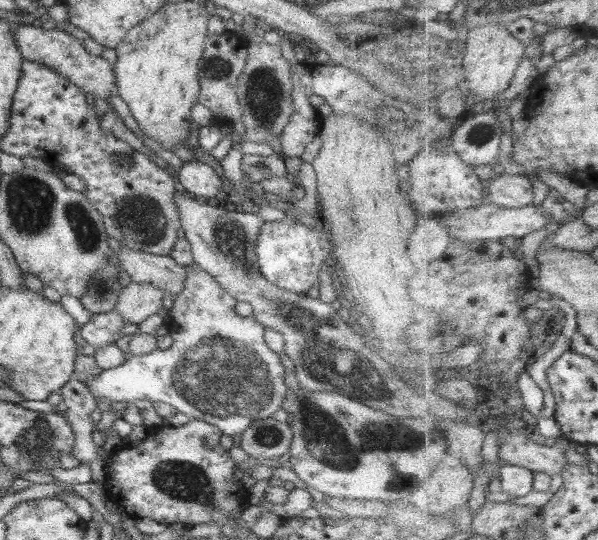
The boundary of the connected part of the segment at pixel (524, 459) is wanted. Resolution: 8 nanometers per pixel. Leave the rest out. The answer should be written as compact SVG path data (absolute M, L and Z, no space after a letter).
M510 432L500 437L498 444L503 462L553 475L561 474L564 466L569 463L564 450L572 443L567 438L560 437L558 442L550 447L543 445L541 441L536 444L524 434Z

